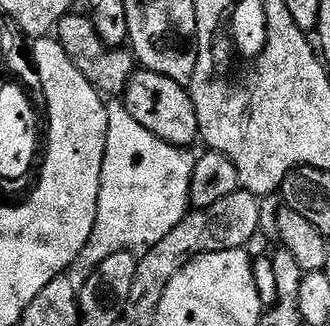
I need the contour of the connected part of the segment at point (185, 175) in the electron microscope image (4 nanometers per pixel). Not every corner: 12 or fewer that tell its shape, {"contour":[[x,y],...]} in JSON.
{"contour":[[110,102],[95,229],[76,289],[111,253],[185,219],[197,155]]}

